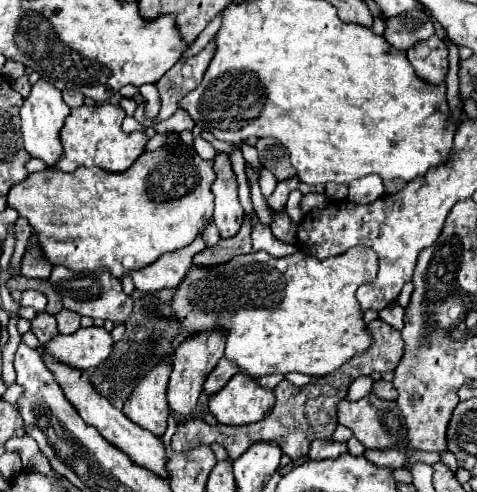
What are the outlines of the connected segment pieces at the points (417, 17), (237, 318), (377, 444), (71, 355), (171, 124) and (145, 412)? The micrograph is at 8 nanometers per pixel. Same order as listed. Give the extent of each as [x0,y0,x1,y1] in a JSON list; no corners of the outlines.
[[384,10,434,50],[172,246,378,380],[338,394,408,450],[44,326,114,370],[153,108,195,133],[122,358,172,436]]

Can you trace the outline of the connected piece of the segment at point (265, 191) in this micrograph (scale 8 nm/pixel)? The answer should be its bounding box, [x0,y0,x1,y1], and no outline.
[259,167,278,199]

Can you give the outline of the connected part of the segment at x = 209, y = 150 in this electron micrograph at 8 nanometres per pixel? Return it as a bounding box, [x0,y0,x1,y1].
[194,138,216,160]

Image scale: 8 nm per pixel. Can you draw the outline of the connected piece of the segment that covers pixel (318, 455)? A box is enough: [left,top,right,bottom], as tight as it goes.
[308,440,348,460]

